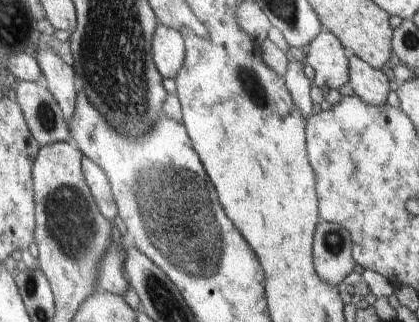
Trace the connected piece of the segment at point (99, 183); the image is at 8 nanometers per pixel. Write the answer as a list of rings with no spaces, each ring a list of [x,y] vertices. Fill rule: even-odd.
[[[82,157],[82,172],[103,217],[113,223],[118,216],[112,189],[104,171],[88,157]]]

